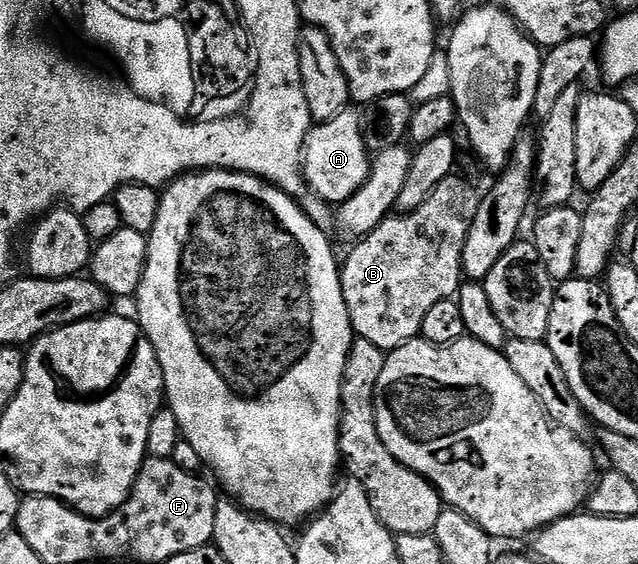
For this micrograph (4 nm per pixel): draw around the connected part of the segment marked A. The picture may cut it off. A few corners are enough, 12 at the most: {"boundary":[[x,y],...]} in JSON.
{"boundary":[[349,108],[304,142],[304,181],[341,204],[366,183],[373,159]]}

